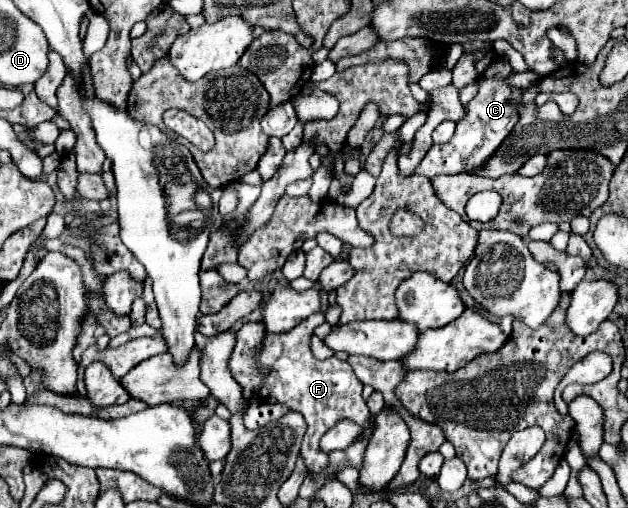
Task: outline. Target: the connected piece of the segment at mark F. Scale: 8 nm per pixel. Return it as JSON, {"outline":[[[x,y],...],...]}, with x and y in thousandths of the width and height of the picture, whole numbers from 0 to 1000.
{"outline":[[[505,614],[460,654],[425,657],[422,673],[419,673],[419,689],[412,697],[412,709],[435,724],[435,732],[428,736],[428,744],[422,748],[422,756],[416,764],[419,791],[425,791],[425,795],[447,791],[460,807],[479,811],[492,835],[489,854],[482,862],[482,878],[479,878],[479,902],[486,909],[489,929],[495,929],[495,933],[508,933],[518,921],[524,921],[524,894],[511,886],[508,870],[511,870],[511,858],[521,846],[527,846],[537,831],[556,823],[565,835],[578,839],[584,858],[591,854],[591,843],[584,839],[591,815],[588,815],[581,787],[575,783],[578,756],[565,744],[565,732],[559,728],[559,720],[540,705],[505,709],[495,693],[498,650],[505,642],[511,642],[514,634],[518,634],[514,618]]]}

